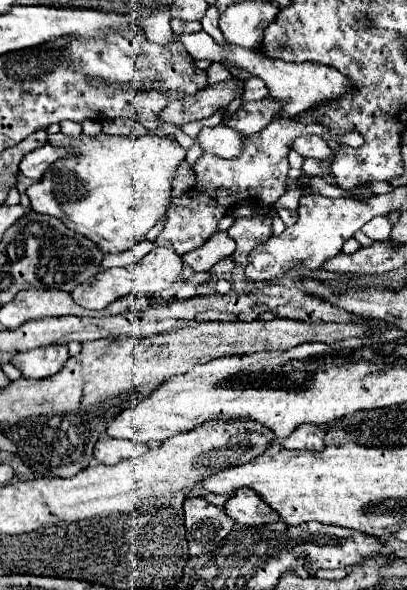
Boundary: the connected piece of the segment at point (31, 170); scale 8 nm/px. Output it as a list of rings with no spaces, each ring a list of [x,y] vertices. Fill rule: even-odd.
[[[47,143],[47,145],[43,145],[43,147],[39,147],[39,149],[35,149],[23,157],[23,161],[19,163],[19,173],[37,181],[43,177],[43,171],[47,171],[47,167],[51,163],[55,163],[55,159],[61,159],[67,155],[71,155],[71,151],[57,149],[57,147],[51,147]]]

